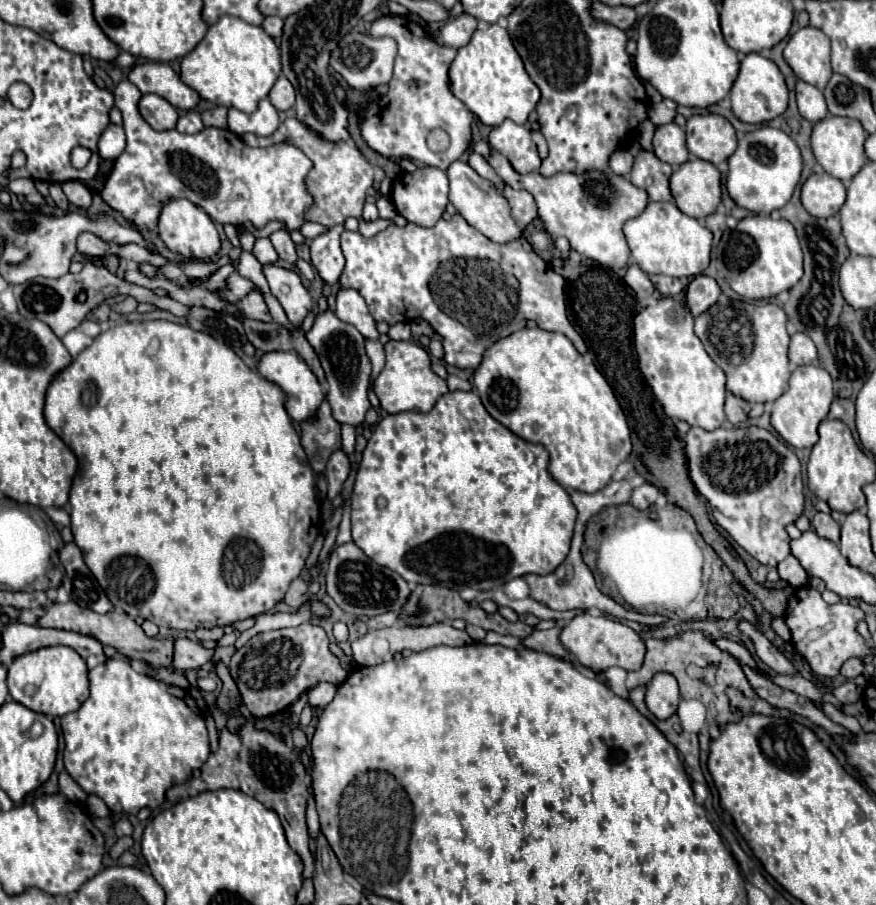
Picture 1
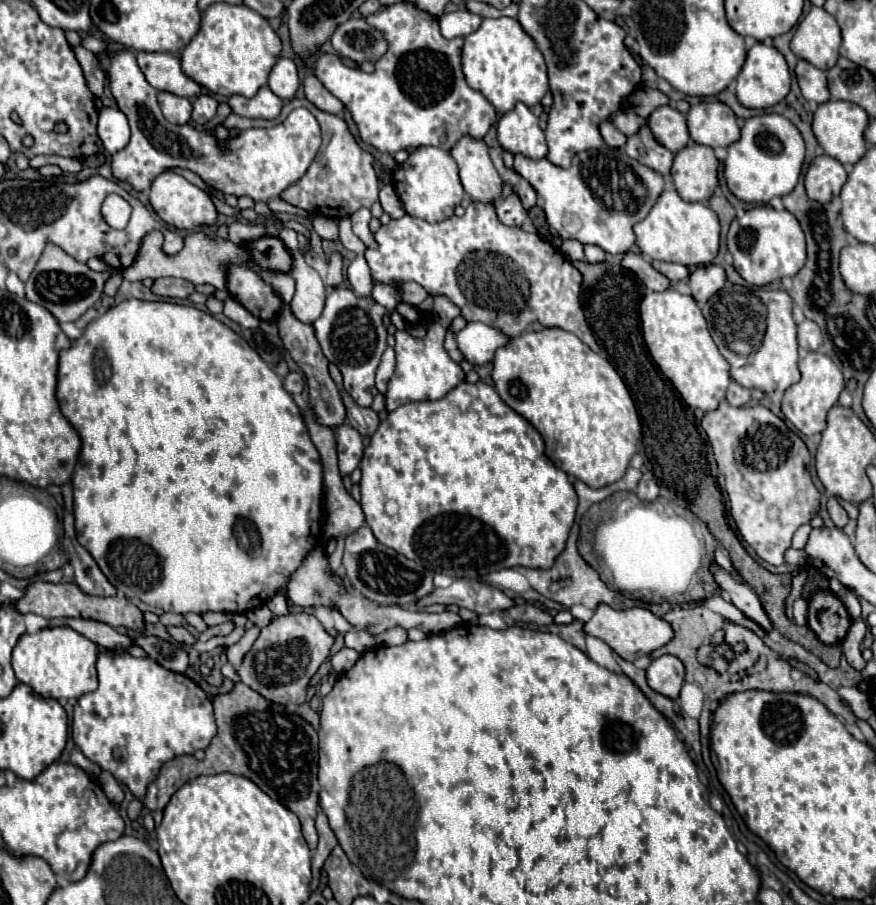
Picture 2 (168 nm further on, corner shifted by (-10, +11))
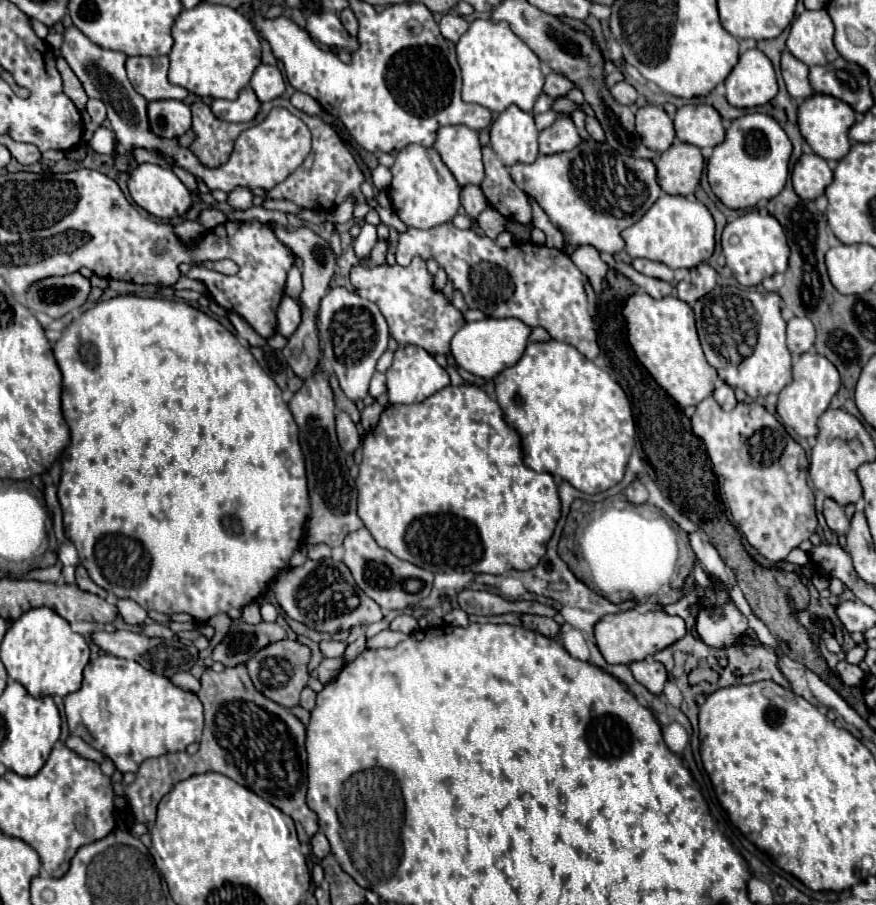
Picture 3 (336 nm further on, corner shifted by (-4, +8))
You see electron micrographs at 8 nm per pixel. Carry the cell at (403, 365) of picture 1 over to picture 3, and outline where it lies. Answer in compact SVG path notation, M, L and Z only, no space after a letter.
M417 346L399 348L393 356L393 364L387 370L387 394L389 404L413 404L423 402L435 392L449 386L449 374L435 362L435 358Z

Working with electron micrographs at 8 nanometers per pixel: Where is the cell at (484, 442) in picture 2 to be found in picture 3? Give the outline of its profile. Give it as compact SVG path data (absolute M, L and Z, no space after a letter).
M473 384L463 386L447 386L433 394L431 398L419 402L419 404L389 404L377 428L367 434L365 446L363 446L363 462L359 466L357 476L357 490L359 490L359 518L375 538L375 542L393 552L397 558L407 560L419 568L425 568L429 572L475 572L475 574L505 574L507 570L531 570L537 566L541 556L545 554L547 542L555 530L555 524L561 516L561 502L557 494L557 486L553 482L553 476L549 472L535 472L523 464L523 452L519 436L513 428L507 426L503 420L503 410L497 404L497 400L489 398L483 388Z

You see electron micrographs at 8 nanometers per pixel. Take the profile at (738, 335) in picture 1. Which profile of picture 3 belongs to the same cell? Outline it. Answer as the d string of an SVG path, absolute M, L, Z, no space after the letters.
M717 286L693 306L697 334L707 362L717 370L723 382L727 382L731 388L745 390L751 398L767 396L773 392L779 394L791 382L791 354L785 346L785 320L781 318L779 302L781 296L775 292L749 292L735 286Z

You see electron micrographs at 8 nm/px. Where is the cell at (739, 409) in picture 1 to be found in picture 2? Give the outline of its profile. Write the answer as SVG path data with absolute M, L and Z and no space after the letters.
M733 381L729 385L729 389L727 389L727 401L733 407L743 407L743 405L747 405L751 401L751 391L747 387L743 387L743 385Z

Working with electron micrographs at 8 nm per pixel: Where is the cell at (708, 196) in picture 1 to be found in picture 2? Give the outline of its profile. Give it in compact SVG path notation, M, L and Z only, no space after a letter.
M693 141L675 155L671 169L671 177L681 199L697 203L707 201L715 193L719 185L717 173L719 159L713 149Z

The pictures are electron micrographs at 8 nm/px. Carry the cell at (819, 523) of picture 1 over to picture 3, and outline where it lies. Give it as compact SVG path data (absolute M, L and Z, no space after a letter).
M825 498L823 516L825 516L825 520L827 520L827 526L829 526L835 534L839 534L839 536L845 536L845 534L847 534L847 530L849 530L849 520L847 520L847 516L845 516L841 504L837 504L837 502L831 500L831 498Z

